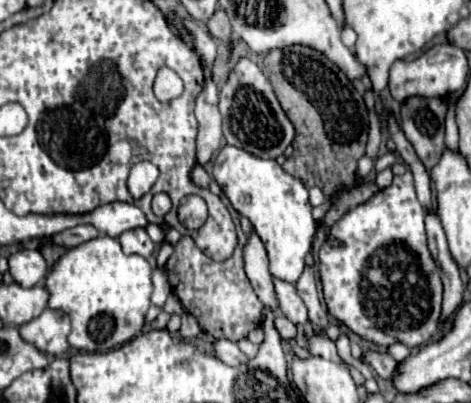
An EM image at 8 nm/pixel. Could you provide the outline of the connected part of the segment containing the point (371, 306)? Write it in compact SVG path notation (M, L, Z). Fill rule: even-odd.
M406 170L402 176L394 176L392 184L378 190L368 202L358 204L346 212L332 226L332 236L340 240L338 248L324 244L320 248L320 280L324 286L324 300L328 312L344 322L354 334L374 342L376 346L390 346L402 342L408 348L418 348L432 340L438 330L442 316L442 280L438 266L428 250L424 230L424 208L420 206L412 172Z

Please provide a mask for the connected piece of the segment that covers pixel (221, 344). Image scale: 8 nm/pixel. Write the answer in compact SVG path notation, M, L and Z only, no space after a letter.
M216 340L214 342L214 350L216 350L216 356L228 364L228 366L240 366L244 362L248 362L248 356L234 344L234 342L228 342L228 340Z

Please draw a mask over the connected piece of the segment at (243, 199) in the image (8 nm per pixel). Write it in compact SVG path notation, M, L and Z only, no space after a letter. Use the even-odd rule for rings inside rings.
M224 146L214 160L214 180L224 190L232 206L250 218L256 234L264 242L270 258L270 274L294 284L306 266L306 254L312 250L316 222L310 214L308 190L304 184L282 170L276 160L256 158L240 148Z

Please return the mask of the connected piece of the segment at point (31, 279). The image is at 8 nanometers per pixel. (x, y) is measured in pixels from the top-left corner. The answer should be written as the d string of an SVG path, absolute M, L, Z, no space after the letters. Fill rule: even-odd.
M18 250L8 258L10 274L14 276L20 286L36 286L42 284L48 276L48 264L40 250Z

